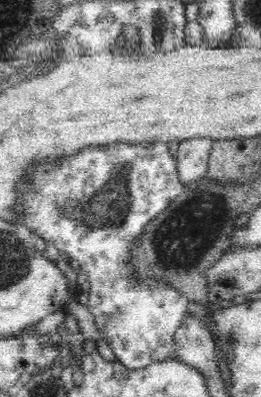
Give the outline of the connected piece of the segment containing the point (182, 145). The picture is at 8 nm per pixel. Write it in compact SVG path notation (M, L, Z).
M196 137L178 142L178 152L175 159L184 186L206 176L207 160L212 146L212 138L206 137Z

